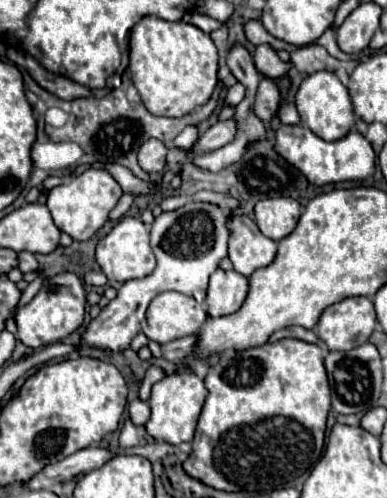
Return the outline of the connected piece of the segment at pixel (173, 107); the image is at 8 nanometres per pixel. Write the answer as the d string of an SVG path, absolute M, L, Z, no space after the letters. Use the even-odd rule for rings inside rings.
M144 16L130 32L130 76L154 116L184 116L208 102L218 78L218 52L208 34L186 22Z

